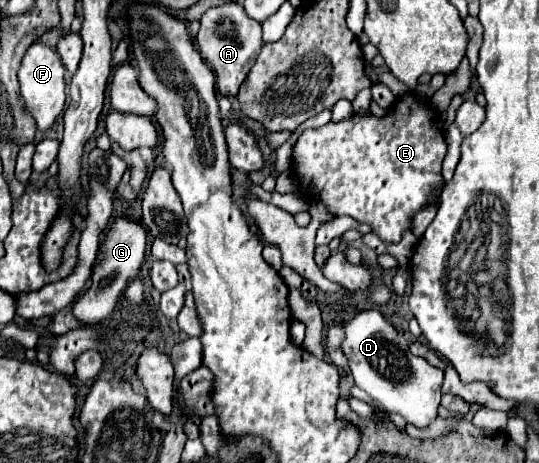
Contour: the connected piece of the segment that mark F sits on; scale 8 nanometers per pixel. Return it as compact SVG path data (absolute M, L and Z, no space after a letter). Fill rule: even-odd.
M32 44L22 58L22 66L18 70L18 80L20 80L20 94L24 100L26 112L36 120L36 126L40 132L50 130L66 106L64 64L62 64L60 56L46 44Z

